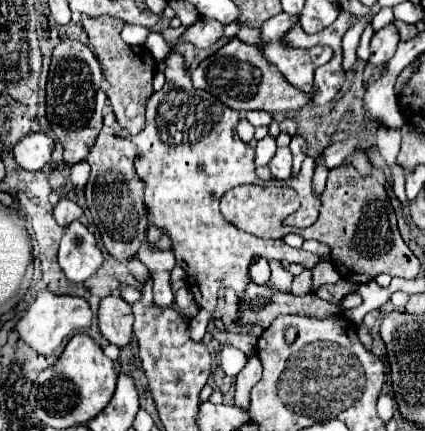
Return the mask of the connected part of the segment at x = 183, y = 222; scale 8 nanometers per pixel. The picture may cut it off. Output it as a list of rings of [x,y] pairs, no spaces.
[[[170,52],[164,58],[164,64],[166,84],[150,96],[146,104],[146,128],[132,136],[132,142],[138,146],[136,170],[146,184],[144,204],[152,216],[150,220],[170,236],[176,264],[186,272],[188,284],[200,290],[202,298],[194,298],[196,304],[214,312],[220,288],[246,288],[250,282],[248,266],[254,256],[280,262],[288,260],[312,270],[320,262],[316,254],[304,252],[302,248],[290,248],[284,240],[262,240],[238,230],[222,218],[218,204],[228,188],[245,184],[280,184],[294,188],[302,202],[298,212],[288,216],[284,222],[288,226],[310,226],[318,218],[320,208],[320,200],[312,192],[314,160],[306,158],[298,176],[290,176],[286,182],[260,180],[254,166],[254,148],[236,136],[240,114],[222,104],[210,92],[192,86],[182,54]]]

